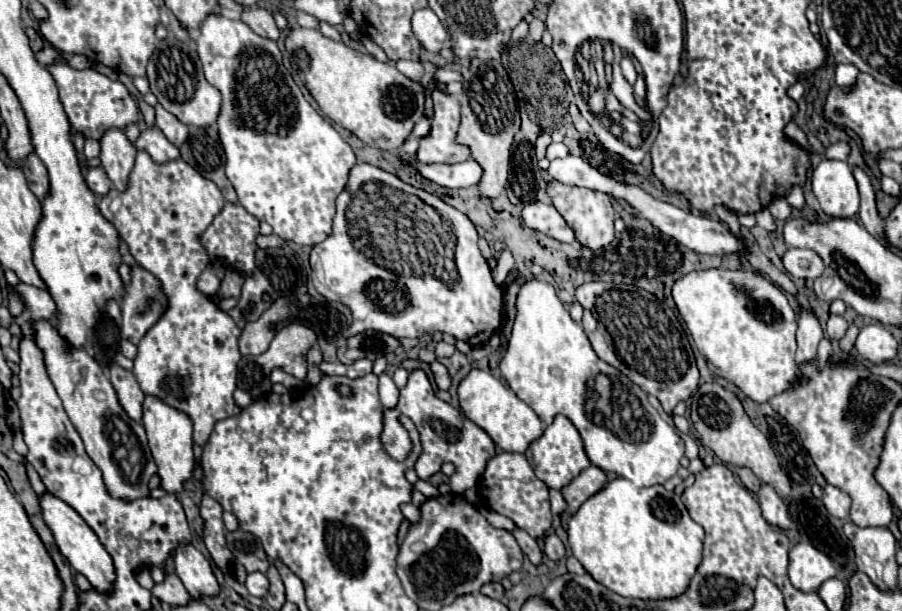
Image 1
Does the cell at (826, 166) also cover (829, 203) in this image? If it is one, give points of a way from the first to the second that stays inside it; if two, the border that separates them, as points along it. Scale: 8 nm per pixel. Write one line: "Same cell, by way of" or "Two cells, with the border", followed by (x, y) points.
Same cell, by way of (822, 181), (835, 203)

